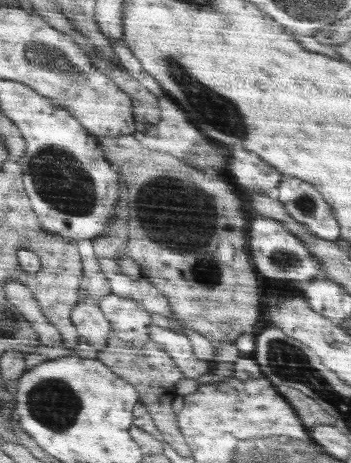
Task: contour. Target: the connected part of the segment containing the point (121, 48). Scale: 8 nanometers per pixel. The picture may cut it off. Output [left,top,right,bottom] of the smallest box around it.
[110,41,167,100]

